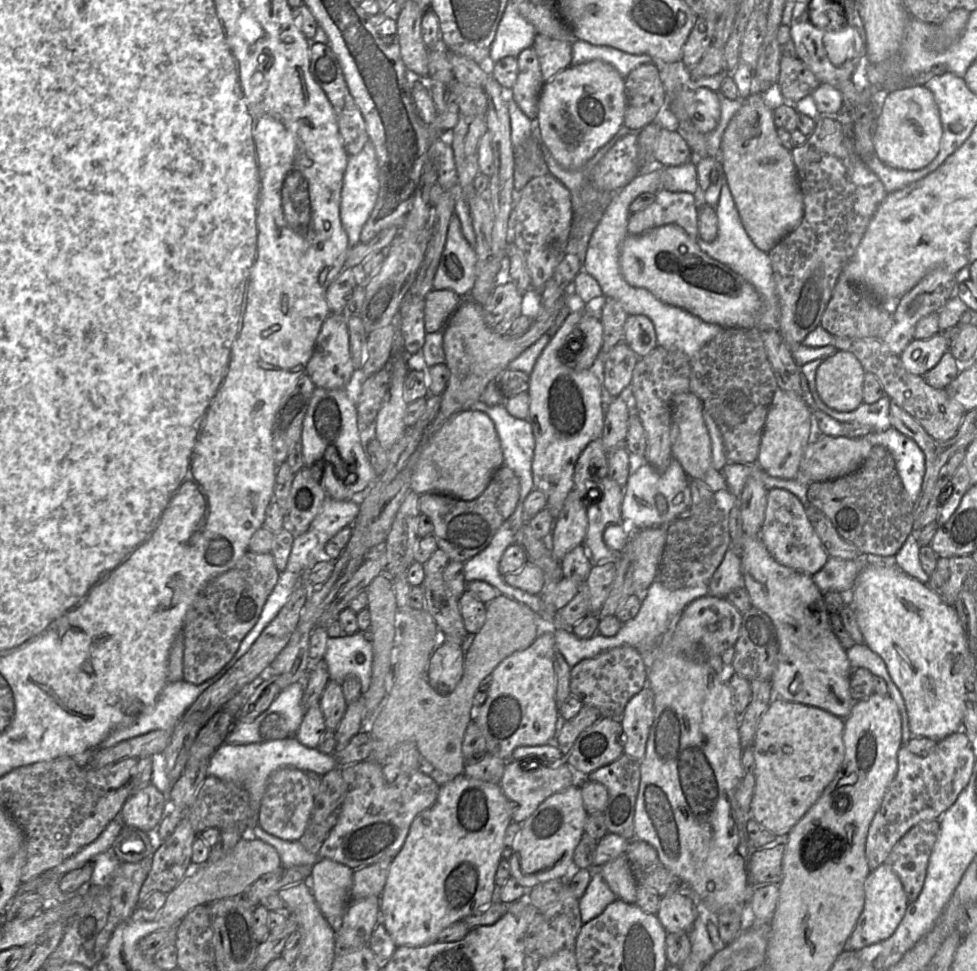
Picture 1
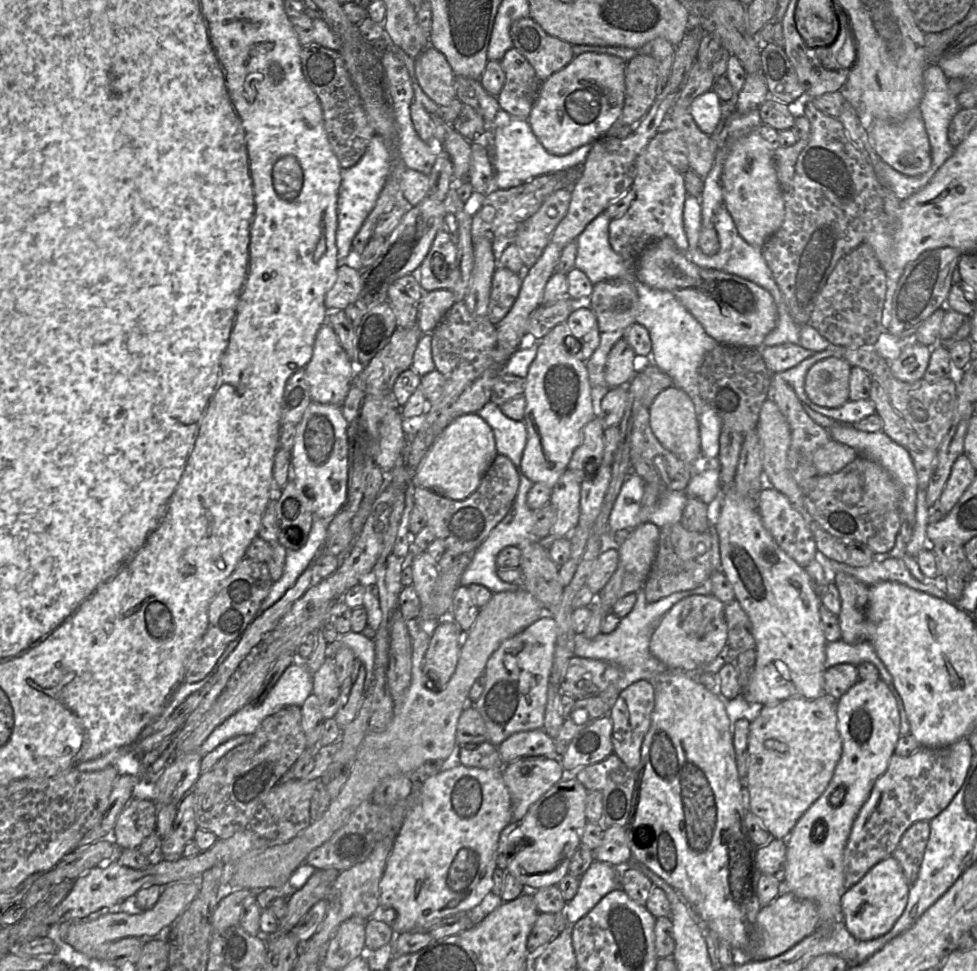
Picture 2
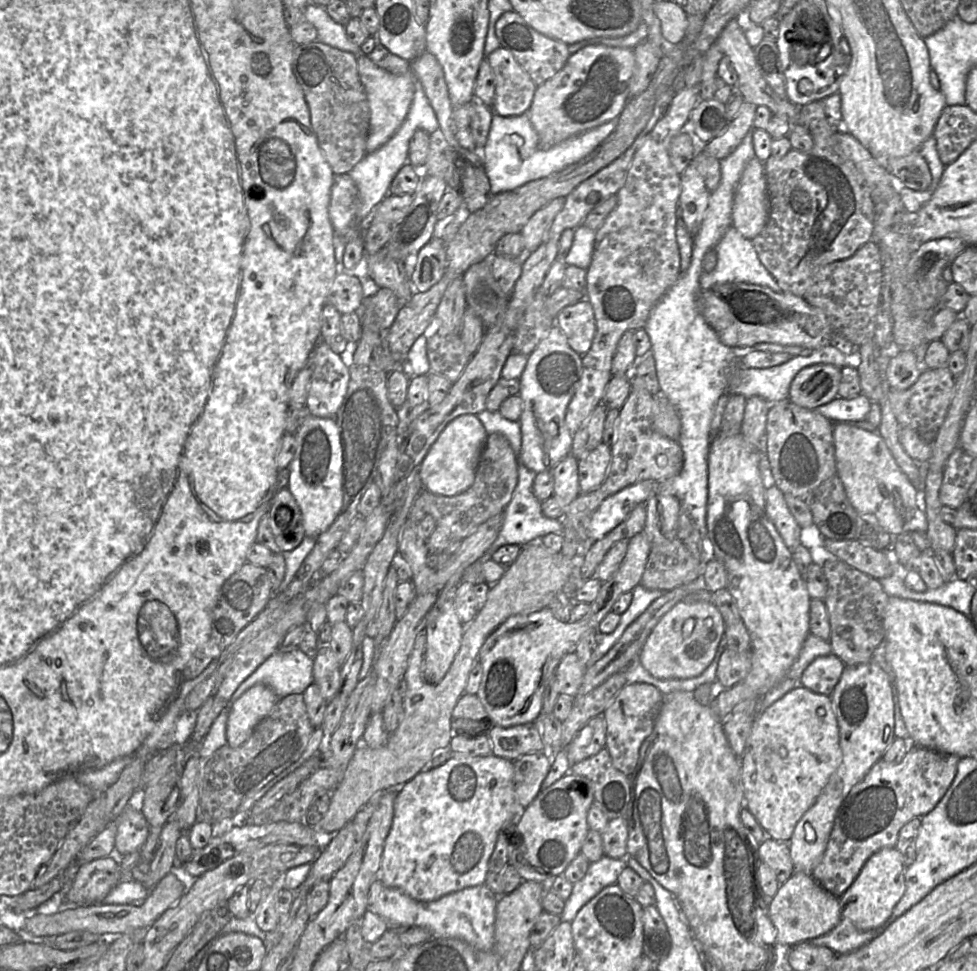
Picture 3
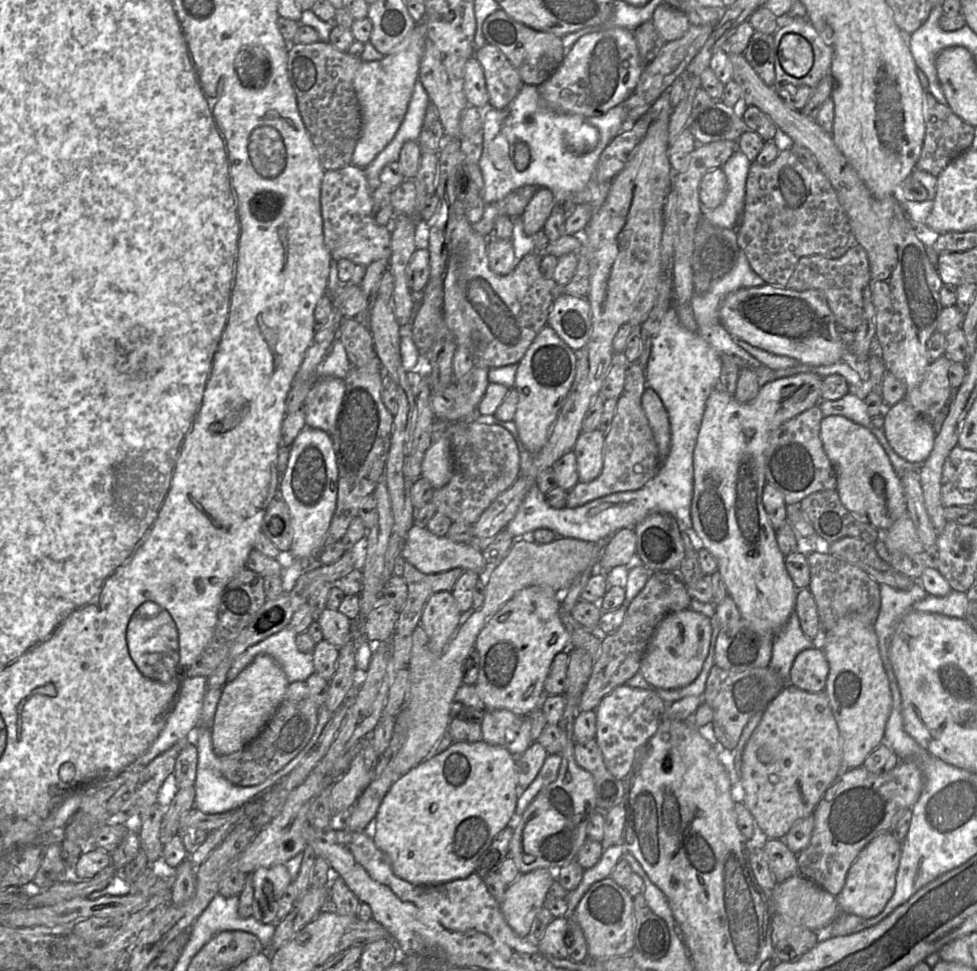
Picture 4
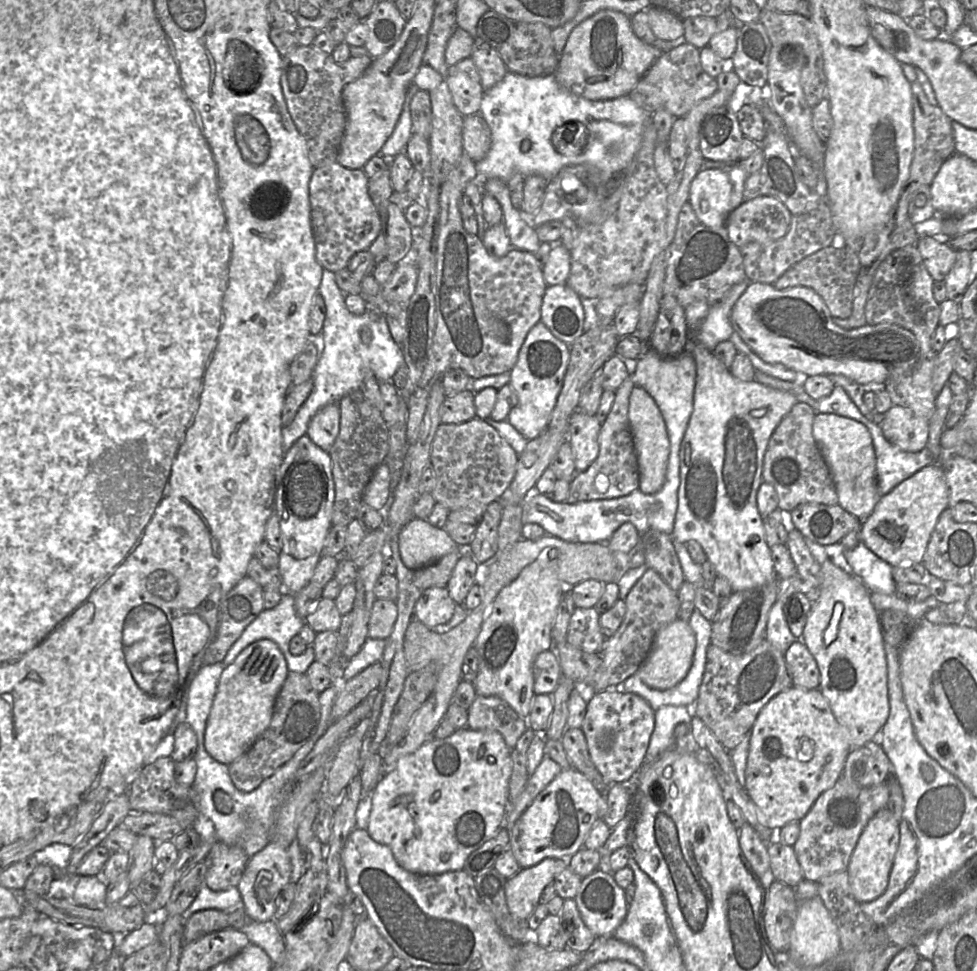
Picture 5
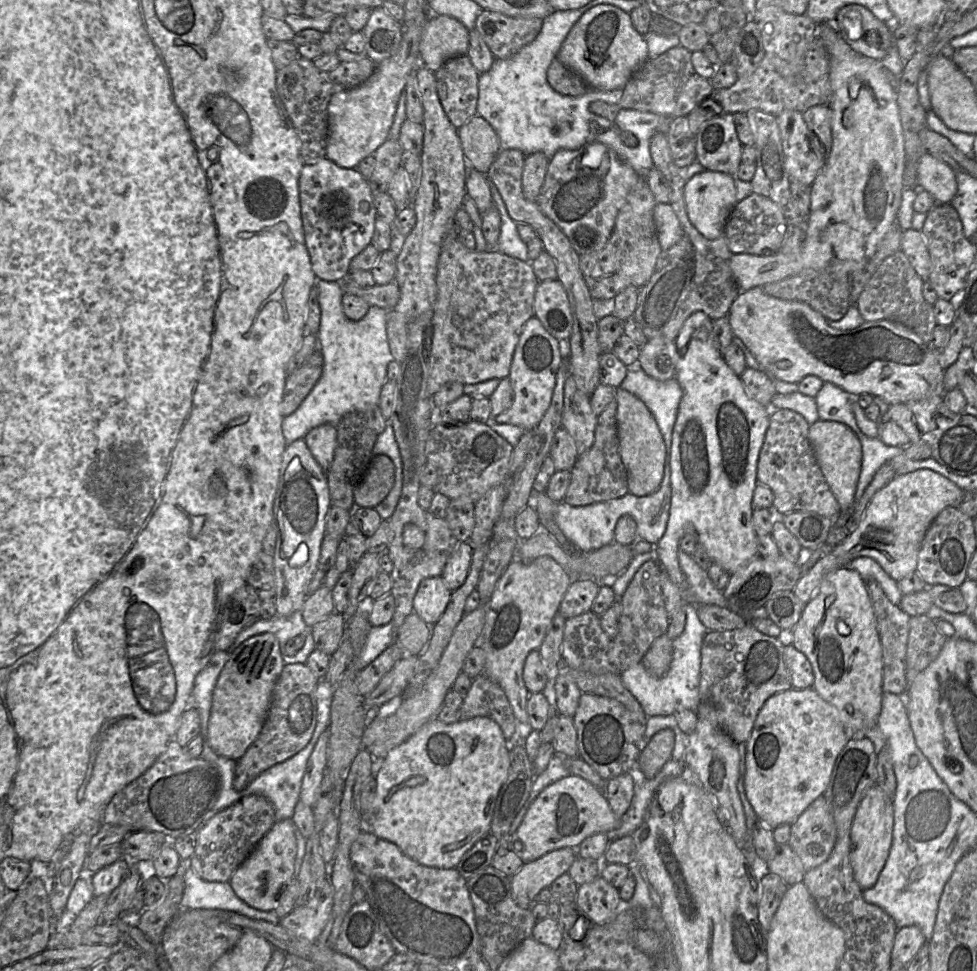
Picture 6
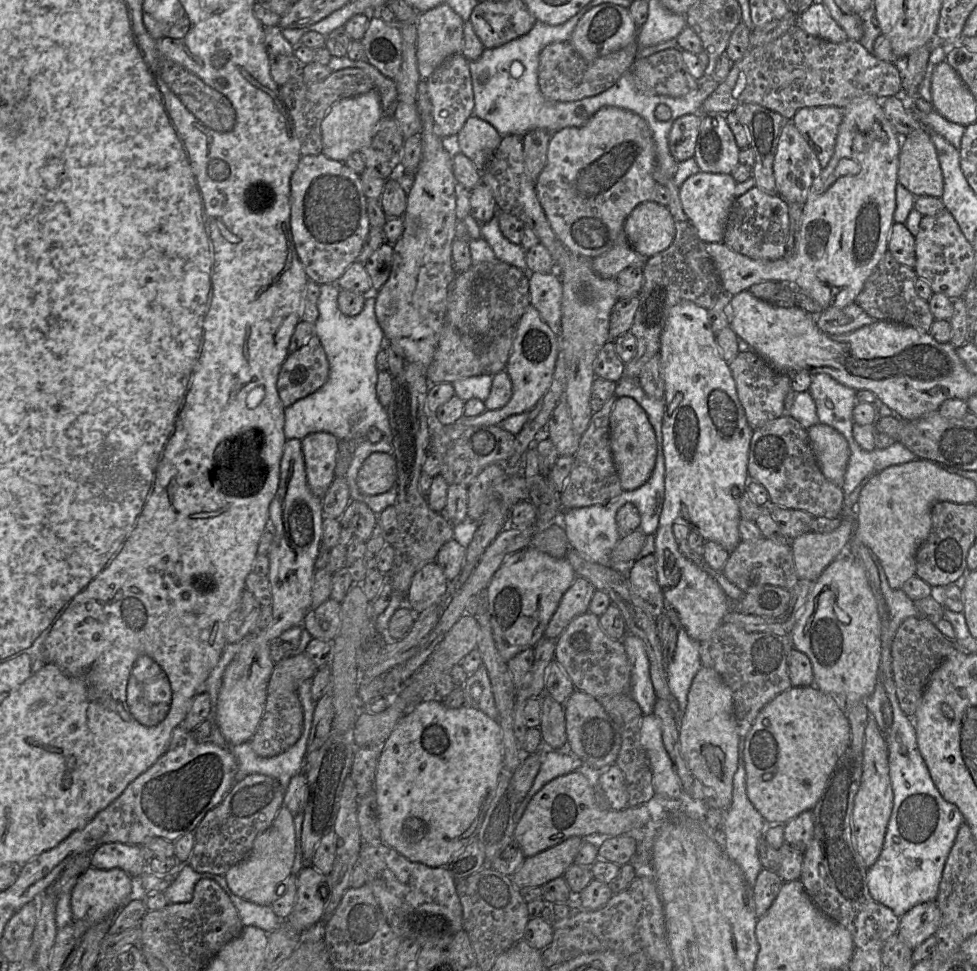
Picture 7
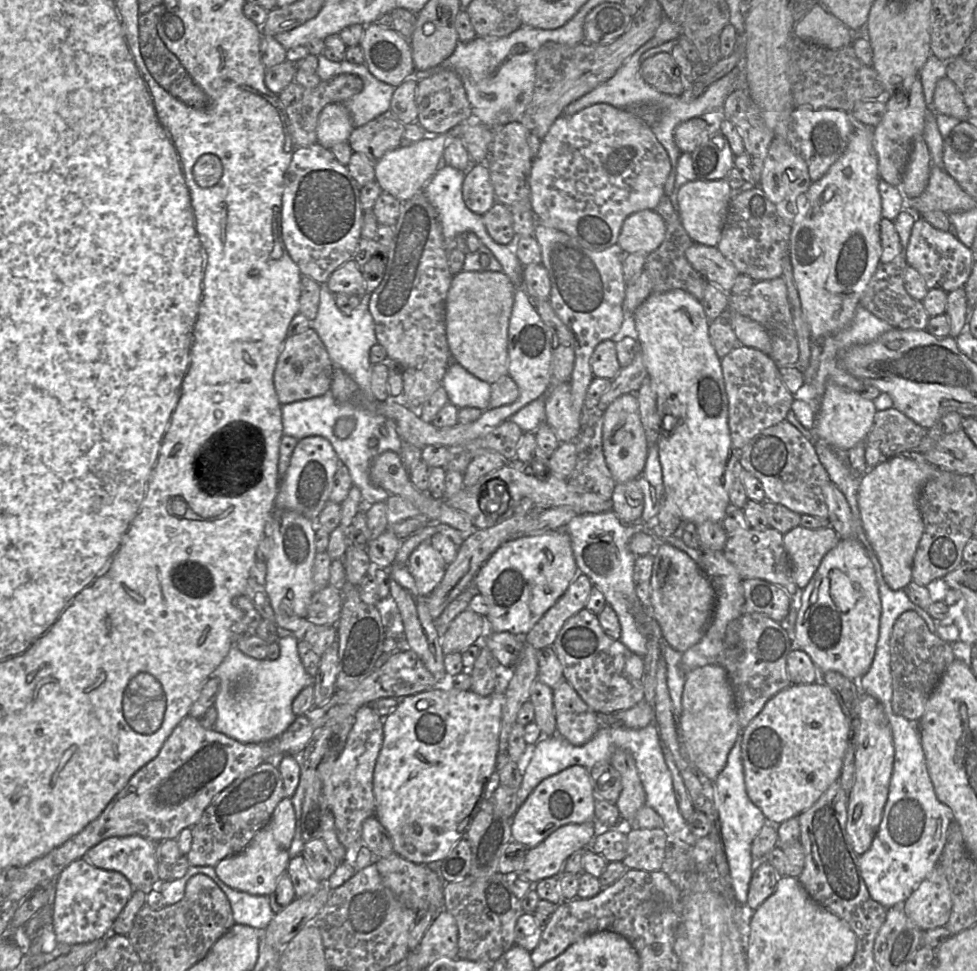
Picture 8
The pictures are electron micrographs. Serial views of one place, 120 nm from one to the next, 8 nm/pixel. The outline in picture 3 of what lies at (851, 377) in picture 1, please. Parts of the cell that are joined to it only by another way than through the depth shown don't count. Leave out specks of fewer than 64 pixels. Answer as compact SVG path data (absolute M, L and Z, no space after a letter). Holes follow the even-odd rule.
M816 364L799 371L793 379L788 399L808 410L816 410L838 397L842 369L832 364Z

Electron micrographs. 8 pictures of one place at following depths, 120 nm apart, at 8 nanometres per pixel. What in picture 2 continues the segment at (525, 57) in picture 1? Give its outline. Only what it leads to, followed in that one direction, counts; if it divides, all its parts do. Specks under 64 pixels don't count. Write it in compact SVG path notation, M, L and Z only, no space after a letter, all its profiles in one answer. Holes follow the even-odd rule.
M515 48L506 51L500 64L505 82L497 96L499 106L507 115L527 120L542 82L528 60Z

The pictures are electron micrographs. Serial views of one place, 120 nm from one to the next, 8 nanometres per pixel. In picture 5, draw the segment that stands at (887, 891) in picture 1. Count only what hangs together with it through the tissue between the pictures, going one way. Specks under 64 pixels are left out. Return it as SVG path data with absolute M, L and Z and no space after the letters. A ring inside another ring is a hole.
M888 808L881 809L863 829L847 868L851 893L857 902L873 901L885 892L898 844L899 822Z

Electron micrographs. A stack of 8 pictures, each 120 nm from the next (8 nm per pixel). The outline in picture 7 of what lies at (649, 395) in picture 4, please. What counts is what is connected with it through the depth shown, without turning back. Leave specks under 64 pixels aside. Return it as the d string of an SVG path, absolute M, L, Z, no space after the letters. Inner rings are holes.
M617 397L614 403L610 414L610 446L623 491L644 485L655 467L657 440L646 412L631 397Z

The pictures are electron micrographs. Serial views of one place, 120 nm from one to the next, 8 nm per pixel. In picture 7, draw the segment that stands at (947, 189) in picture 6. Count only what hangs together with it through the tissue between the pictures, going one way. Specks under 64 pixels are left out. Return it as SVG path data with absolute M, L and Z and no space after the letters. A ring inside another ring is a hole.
M921 128L906 137L902 137L899 154L898 182L915 197L932 196L941 198L944 187L943 174L936 148L926 129Z

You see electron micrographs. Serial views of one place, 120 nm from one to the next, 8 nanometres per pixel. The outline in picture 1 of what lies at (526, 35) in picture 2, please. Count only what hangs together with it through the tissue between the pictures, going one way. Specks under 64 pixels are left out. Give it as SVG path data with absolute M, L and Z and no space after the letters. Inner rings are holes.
M536 34L532 44L544 83L571 65L572 43Z

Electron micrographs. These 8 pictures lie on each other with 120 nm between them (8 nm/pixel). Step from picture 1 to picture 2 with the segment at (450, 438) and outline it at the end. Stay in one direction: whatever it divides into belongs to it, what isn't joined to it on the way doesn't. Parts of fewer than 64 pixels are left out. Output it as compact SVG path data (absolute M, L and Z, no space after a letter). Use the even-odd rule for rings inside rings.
M477 413L456 418L434 441L414 474L414 483L453 500L468 498L479 486L498 451L492 428Z

